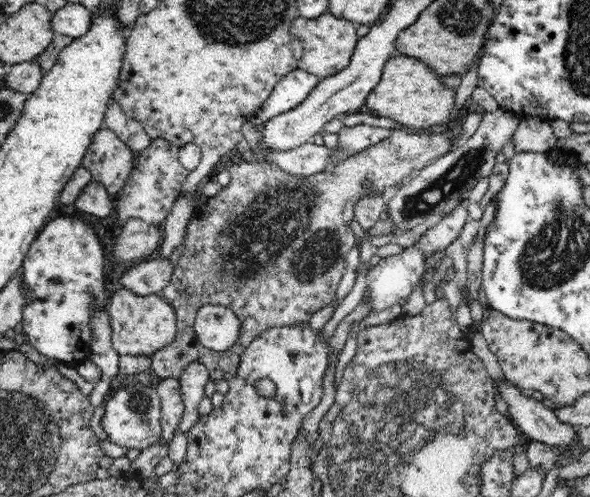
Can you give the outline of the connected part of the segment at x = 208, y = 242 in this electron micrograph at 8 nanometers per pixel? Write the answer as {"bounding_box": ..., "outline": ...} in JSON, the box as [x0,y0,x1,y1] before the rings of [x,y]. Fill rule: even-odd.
{"bounding_box":[151,125,461,383],"outline":[[[458,125],[452,130],[449,130],[445,134],[423,134],[418,135],[417,132],[409,132],[402,130],[392,130],[390,136],[381,140],[378,144],[366,148],[366,150],[360,151],[357,154],[353,154],[350,158],[347,158],[346,162],[337,169],[334,173],[318,173],[310,176],[310,178],[302,178],[297,176],[292,176],[282,170],[275,167],[274,164],[262,161],[262,162],[245,162],[239,159],[234,159],[228,163],[225,167],[231,174],[231,179],[228,185],[224,186],[222,190],[213,197],[208,198],[204,204],[200,204],[198,208],[194,211],[192,218],[187,224],[187,233],[185,236],[184,248],[181,255],[178,258],[179,267],[174,274],[171,275],[169,280],[169,285],[161,293],[161,297],[165,299],[168,304],[172,305],[177,316],[177,333],[175,339],[167,344],[162,350],[155,352],[151,357],[151,368],[154,374],[161,379],[179,379],[182,376],[184,370],[189,366],[190,363],[198,361],[205,364],[205,367],[209,371],[210,379],[213,383],[217,381],[230,381],[236,374],[238,374],[238,368],[240,368],[240,362],[242,362],[242,354],[244,354],[244,349],[250,346],[250,343],[259,337],[265,330],[281,327],[281,326],[294,326],[294,325],[308,325],[310,318],[313,314],[316,314],[319,310],[322,310],[325,306],[330,304],[336,296],[336,291],[338,284],[344,276],[346,259],[348,252],[352,248],[356,247],[356,236],[352,233],[352,229],[348,225],[348,222],[354,218],[354,204],[356,200],[366,192],[364,189],[364,180],[369,178],[373,182],[373,188],[375,192],[382,192],[384,188],[388,186],[398,186],[403,184],[408,180],[411,175],[423,170],[426,166],[435,162],[440,156],[444,156],[448,150],[450,150],[450,144],[452,138],[457,134],[460,134],[461,127]],[[220,304],[231,308],[243,322],[243,329],[240,329],[239,340],[236,344],[232,346],[231,349],[223,350],[223,352],[218,352],[206,348],[200,341],[197,340],[195,330],[193,329],[193,324],[195,321],[196,313],[201,306],[204,305],[216,305]]]}

